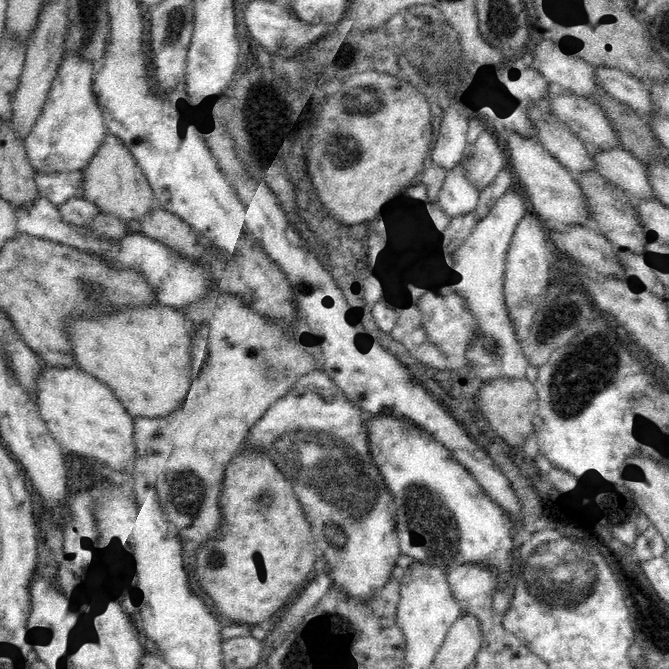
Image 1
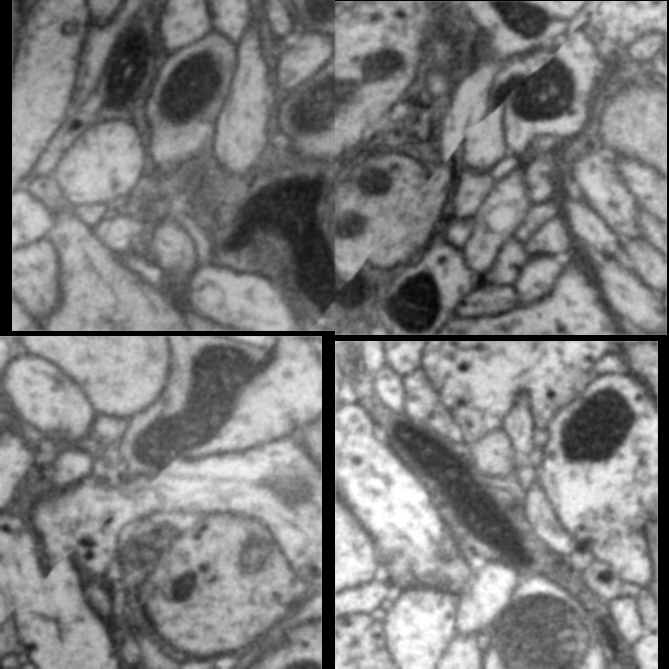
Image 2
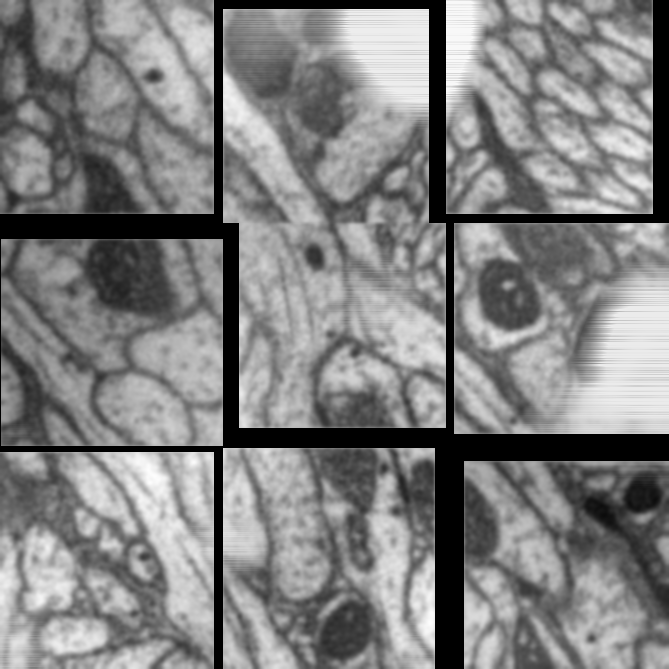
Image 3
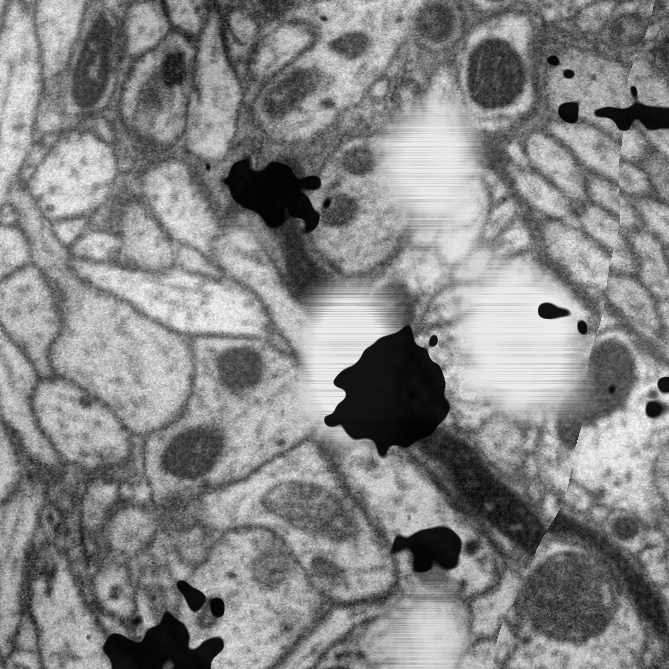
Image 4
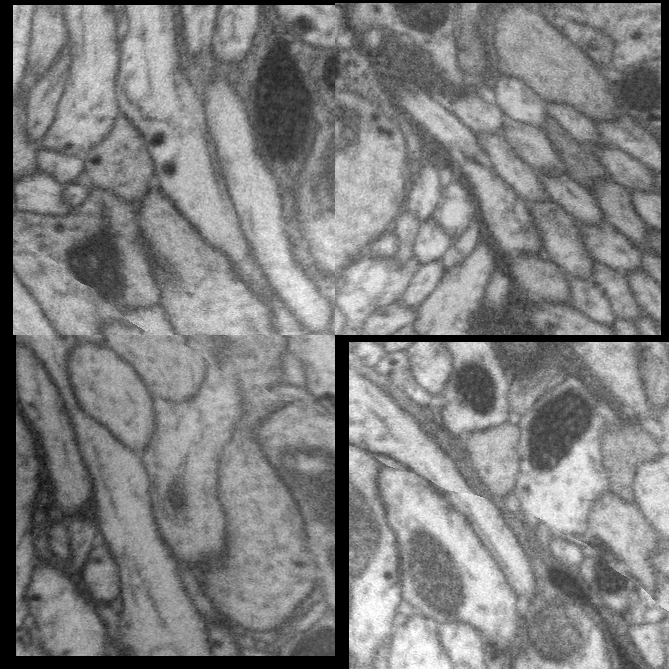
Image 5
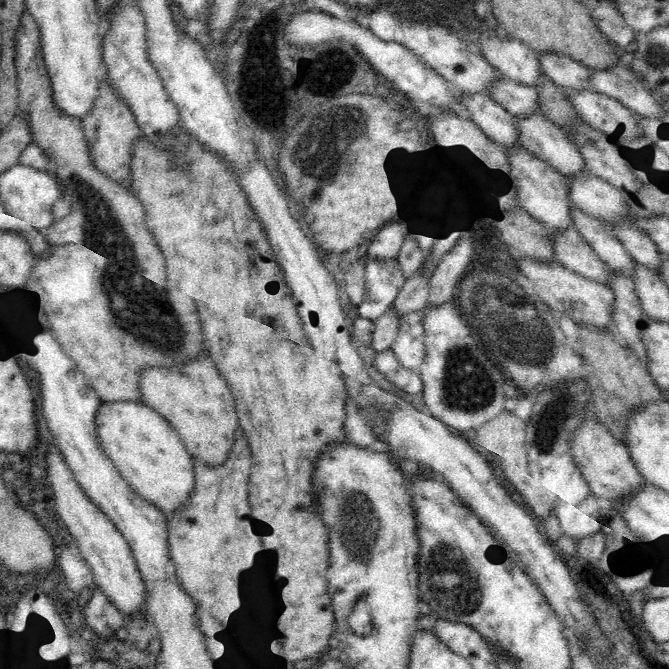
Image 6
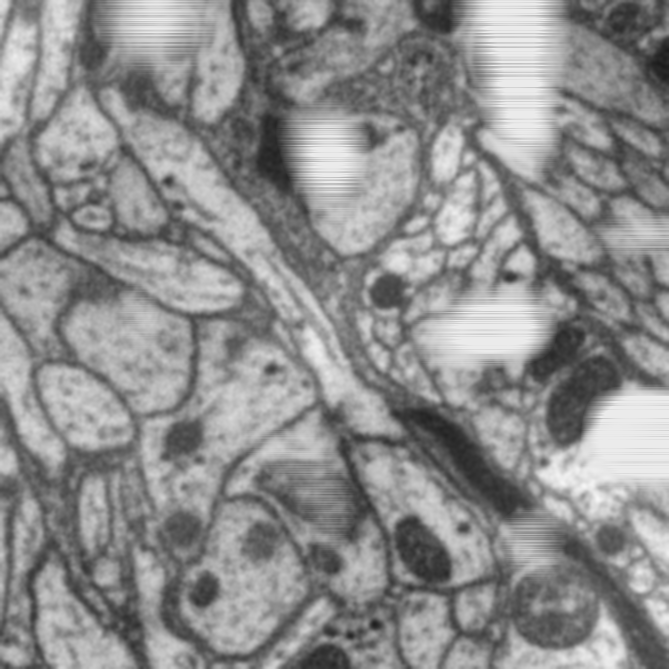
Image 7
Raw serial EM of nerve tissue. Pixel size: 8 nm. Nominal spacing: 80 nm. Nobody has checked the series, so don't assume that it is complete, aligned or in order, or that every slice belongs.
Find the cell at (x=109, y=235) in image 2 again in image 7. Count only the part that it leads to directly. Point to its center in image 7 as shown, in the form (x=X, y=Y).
(x=97, y=217)

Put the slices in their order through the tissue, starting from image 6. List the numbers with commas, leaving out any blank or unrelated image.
6, 3, 5, 1, 7, 4, 2

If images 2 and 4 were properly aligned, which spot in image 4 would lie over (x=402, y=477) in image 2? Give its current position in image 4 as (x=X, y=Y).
(x=407, y=474)

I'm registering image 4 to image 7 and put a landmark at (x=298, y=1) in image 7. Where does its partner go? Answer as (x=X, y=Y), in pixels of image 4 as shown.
(x=295, y=21)

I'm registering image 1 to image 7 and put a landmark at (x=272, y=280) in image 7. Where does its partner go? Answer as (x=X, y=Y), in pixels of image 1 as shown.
(x=276, y=246)

